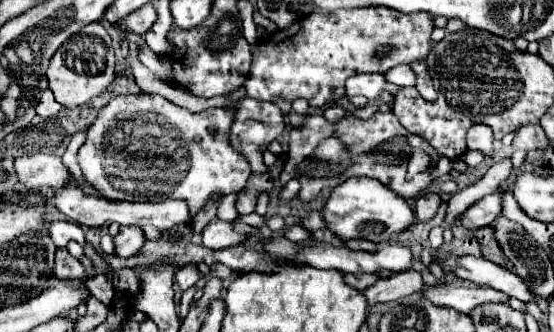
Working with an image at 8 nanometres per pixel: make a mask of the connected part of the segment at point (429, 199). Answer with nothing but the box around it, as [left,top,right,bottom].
[415,193,441,223]

